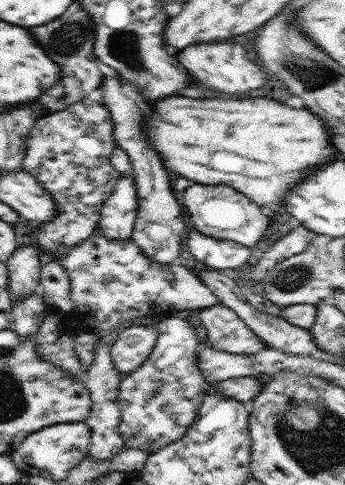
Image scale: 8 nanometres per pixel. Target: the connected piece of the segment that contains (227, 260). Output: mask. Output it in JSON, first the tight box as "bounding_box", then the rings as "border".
{"bounding_box":[187,229,254,269],"border":[[[191,229],[187,237],[187,247],[195,259],[195,266],[205,266],[207,269],[235,269],[237,267],[246,267],[254,260],[251,248],[245,247],[231,240],[221,240],[219,238],[207,237],[201,232]]]}

